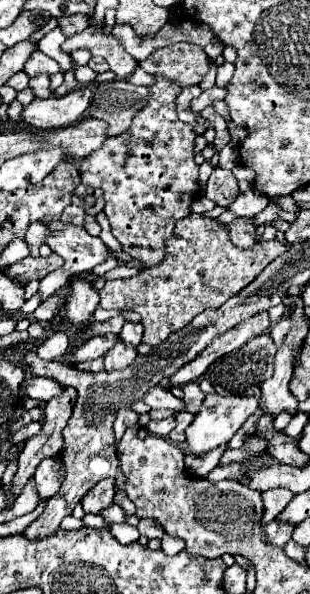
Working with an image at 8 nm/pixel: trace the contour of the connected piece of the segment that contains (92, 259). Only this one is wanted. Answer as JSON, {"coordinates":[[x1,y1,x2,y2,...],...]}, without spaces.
{"coordinates":[[56,219,56,221,50,221,50,223,46,223,46,225,50,227,52,233,44,239,44,243,46,243,54,253,58,253,58,255,64,259,64,265,62,265,60,269,48,273,48,275,40,281,40,287,38,287,40,301,46,301,46,299,50,299,52,295,56,295,62,287,68,285,68,281,70,281,74,275,80,275,80,273,84,273,84,271,92,271,94,265,102,263,102,261,108,257,108,253,110,253,110,249,108,249,98,237,88,235,84,227,68,225,68,223,62,223,62,221,58,221,58,219]]}

